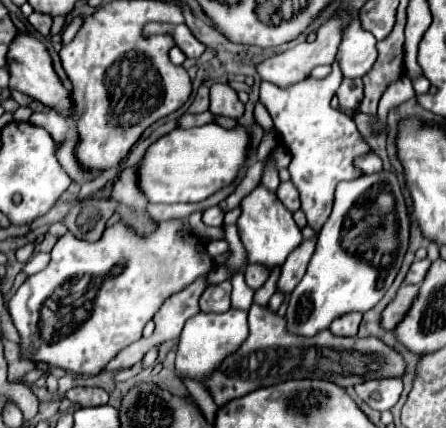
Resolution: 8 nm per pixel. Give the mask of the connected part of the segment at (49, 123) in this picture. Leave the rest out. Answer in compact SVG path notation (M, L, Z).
M46 109L46 111L40 111L40 113L34 113L34 115L30 115L30 119L28 119L30 123L34 123L34 125L40 125L40 127L44 127L52 137L54 137L54 141L60 141L62 137L66 137L66 127L68 127L68 121L64 119L64 117L60 117L58 113L54 113L54 111L50 111L50 109Z

